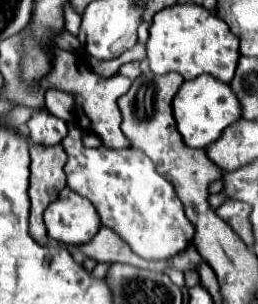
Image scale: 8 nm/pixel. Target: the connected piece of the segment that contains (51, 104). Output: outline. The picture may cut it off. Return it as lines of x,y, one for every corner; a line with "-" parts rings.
50,88
50,90
46,92
46,108
48,108
54,116
58,116
58,118
62,118
62,120
70,120
72,106
74,106
72,94
62,92
62,90
58,90
58,88

